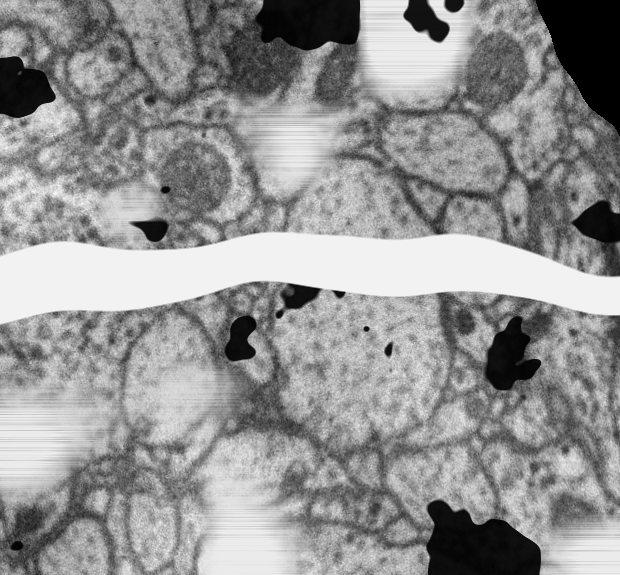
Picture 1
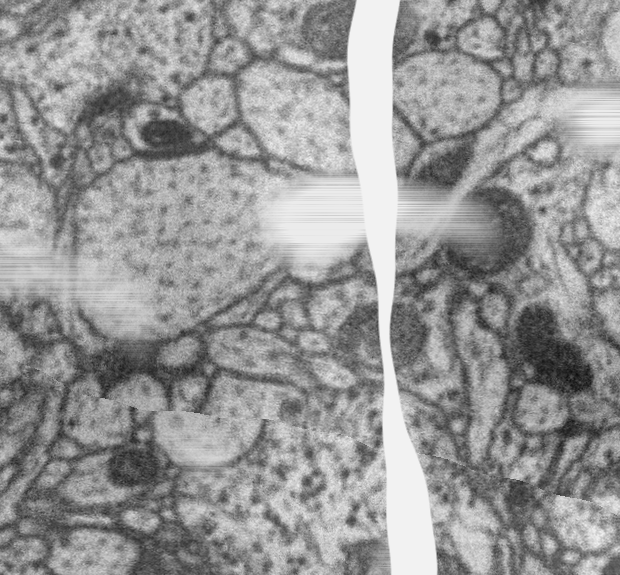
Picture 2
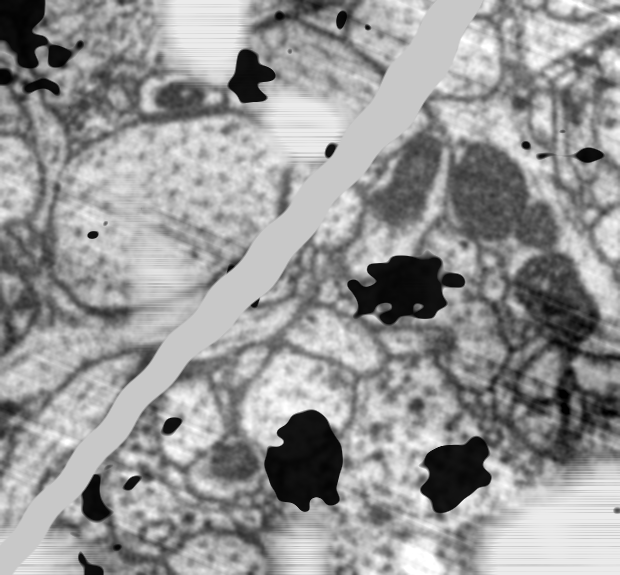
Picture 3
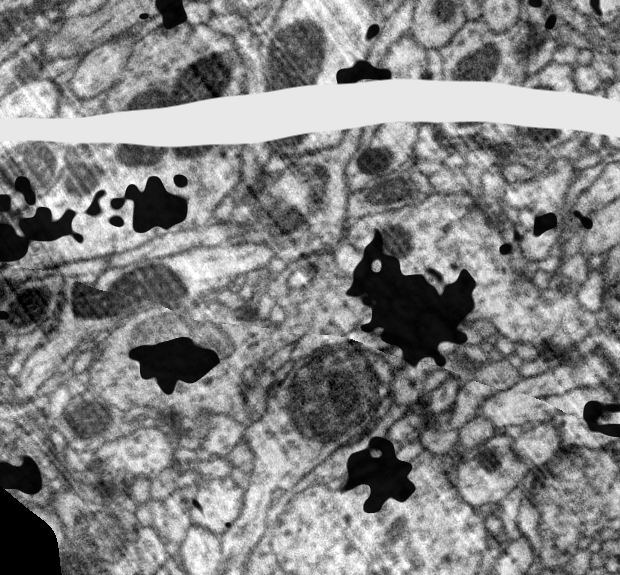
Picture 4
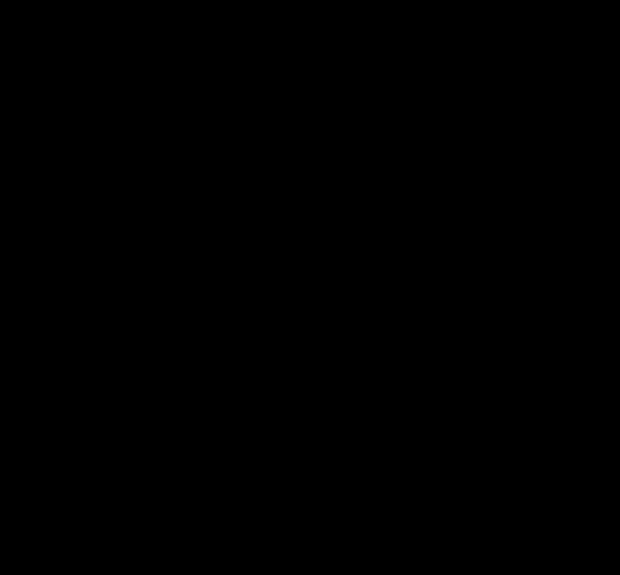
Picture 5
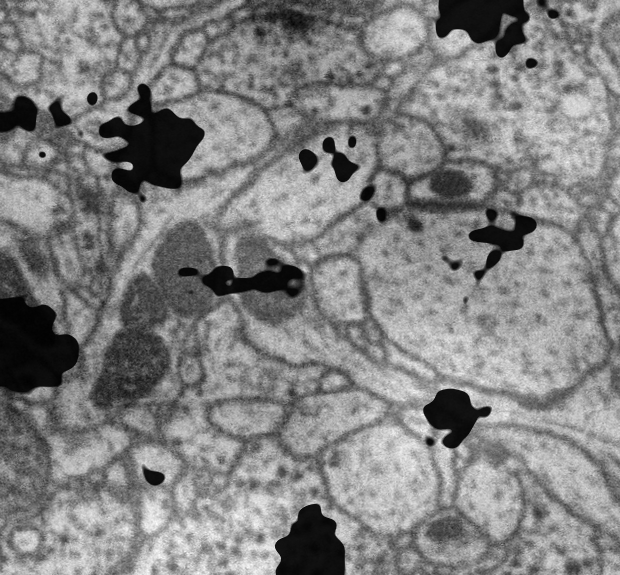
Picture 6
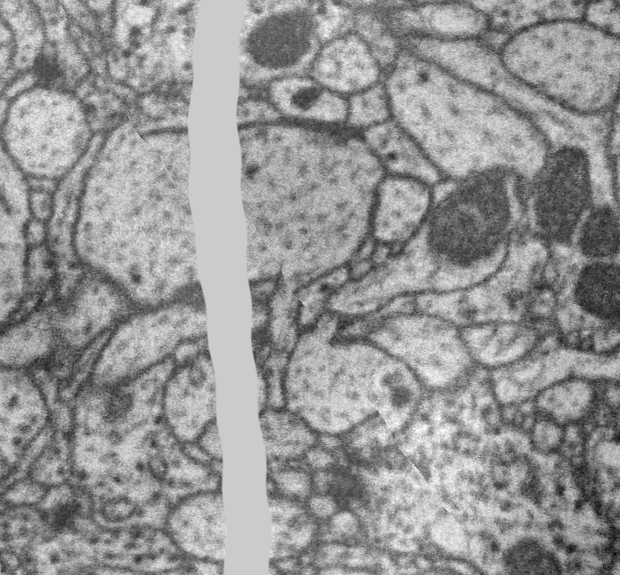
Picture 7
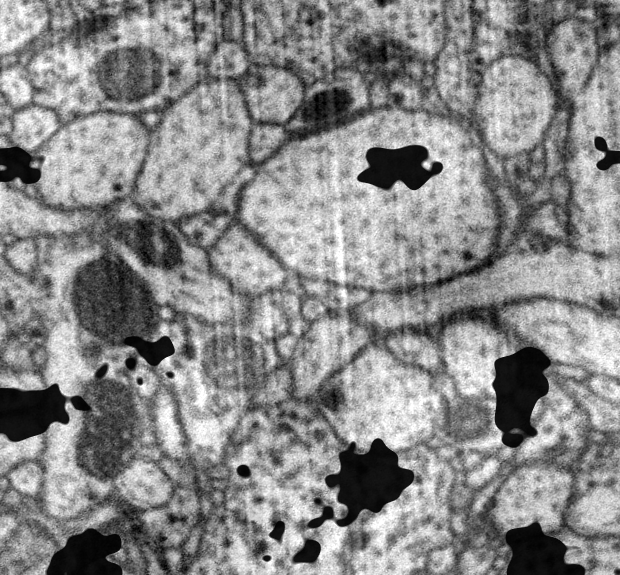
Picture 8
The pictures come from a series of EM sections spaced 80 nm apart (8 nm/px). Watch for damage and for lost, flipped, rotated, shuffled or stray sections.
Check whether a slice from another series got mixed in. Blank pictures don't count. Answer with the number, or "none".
4

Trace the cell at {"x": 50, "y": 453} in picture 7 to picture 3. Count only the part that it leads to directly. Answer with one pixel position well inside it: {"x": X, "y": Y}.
{"x": 74, "y": 509}

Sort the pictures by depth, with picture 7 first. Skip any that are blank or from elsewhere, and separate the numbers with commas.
7, 6, 3, 8, 2, 1

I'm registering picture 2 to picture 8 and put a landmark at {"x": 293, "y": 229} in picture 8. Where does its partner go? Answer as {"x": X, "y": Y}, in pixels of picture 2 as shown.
{"x": 250, "y": 235}

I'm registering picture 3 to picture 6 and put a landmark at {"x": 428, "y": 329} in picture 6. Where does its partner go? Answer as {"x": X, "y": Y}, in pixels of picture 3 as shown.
{"x": 213, "y": 234}

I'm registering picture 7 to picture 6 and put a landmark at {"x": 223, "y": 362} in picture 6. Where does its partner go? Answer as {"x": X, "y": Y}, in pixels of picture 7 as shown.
{"x": 514, "y": 290}

